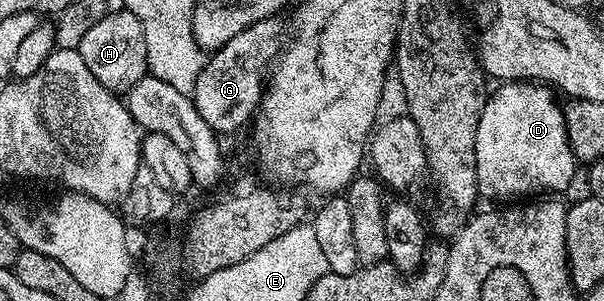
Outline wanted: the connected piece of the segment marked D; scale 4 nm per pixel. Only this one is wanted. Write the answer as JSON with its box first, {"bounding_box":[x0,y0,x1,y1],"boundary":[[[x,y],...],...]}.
{"bounding_box":[475,82,577,200],"boundary":[[[510,82],[502,83],[497,89],[499,89],[494,95],[493,93],[486,99],[483,112],[480,114],[479,127],[476,129],[475,138],[475,158],[476,158],[476,180],[478,193],[485,199],[485,197],[491,200],[517,200],[519,196],[525,196],[527,194],[533,194],[529,196],[535,196],[537,192],[563,192],[566,187],[569,186],[571,180],[577,173],[577,161],[573,155],[573,150],[570,148],[569,137],[566,134],[565,113],[561,104],[557,104],[553,94],[554,91],[546,85],[534,82]]]}

